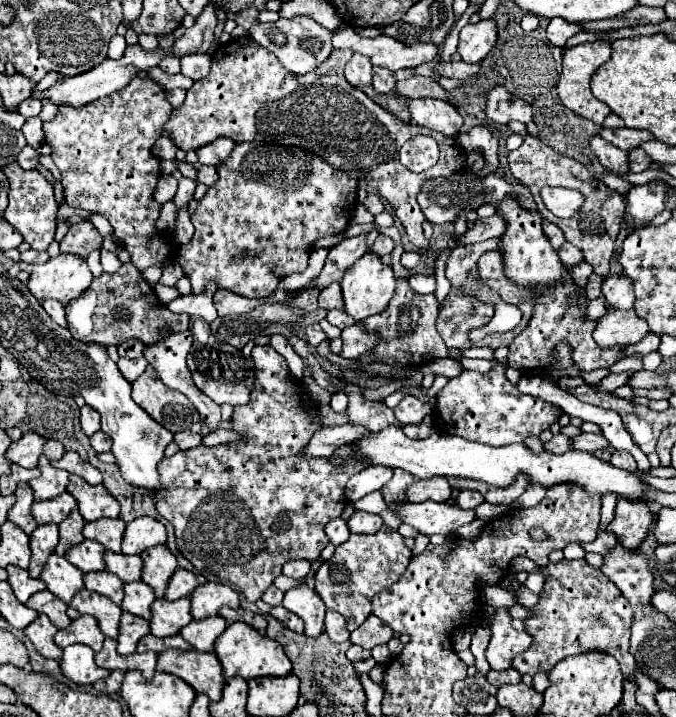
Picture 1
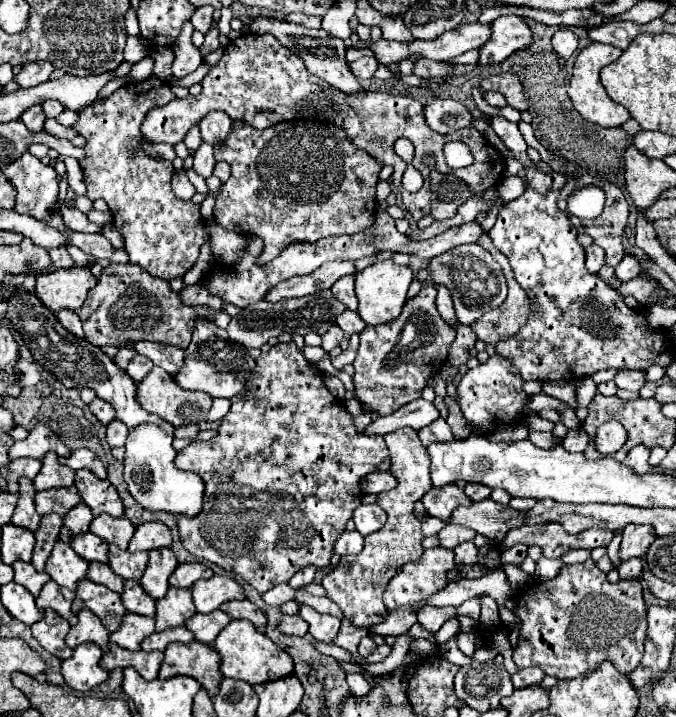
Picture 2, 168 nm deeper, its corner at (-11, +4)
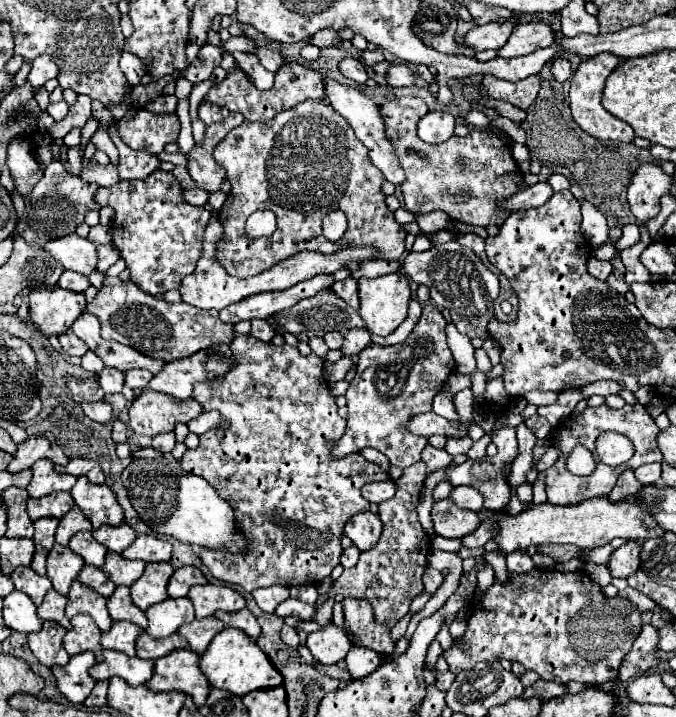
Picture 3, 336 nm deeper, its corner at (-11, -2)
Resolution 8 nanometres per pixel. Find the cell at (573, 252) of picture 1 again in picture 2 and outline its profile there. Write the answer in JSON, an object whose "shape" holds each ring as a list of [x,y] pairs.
{"shape":[[[596,244],[586,248],[586,268],[594,274],[598,274],[598,270],[604,266],[604,250]]]}

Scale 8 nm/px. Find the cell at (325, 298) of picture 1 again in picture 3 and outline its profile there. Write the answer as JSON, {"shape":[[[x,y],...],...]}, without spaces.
{"shape":[[[346,278],[346,280],[340,280],[340,282],[334,282],[332,286],[334,294],[338,298],[342,298],[348,306],[352,306],[354,310],[358,310],[358,284],[354,278]]]}

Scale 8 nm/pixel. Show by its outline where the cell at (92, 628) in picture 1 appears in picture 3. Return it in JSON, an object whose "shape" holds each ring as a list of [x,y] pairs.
{"shape":[[[78,614],[72,618],[72,630],[66,632],[66,636],[64,636],[64,648],[70,656],[92,650],[96,654],[96,660],[100,662],[100,658],[102,658],[100,636],[102,636],[102,632],[92,622],[92,618],[88,618],[86,614]]]}

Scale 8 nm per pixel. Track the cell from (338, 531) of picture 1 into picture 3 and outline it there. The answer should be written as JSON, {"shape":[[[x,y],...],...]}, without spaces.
{"shape":[[[350,546],[350,548],[346,548],[346,550],[342,552],[342,560],[340,560],[340,564],[342,564],[344,568],[352,568],[352,566],[356,566],[358,556],[360,556],[360,550],[358,550],[356,546]]]}

